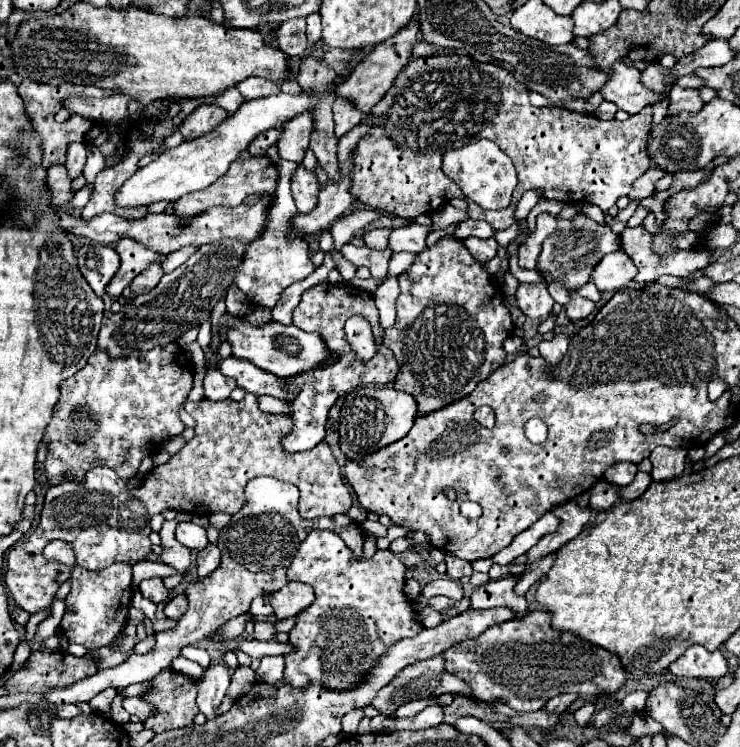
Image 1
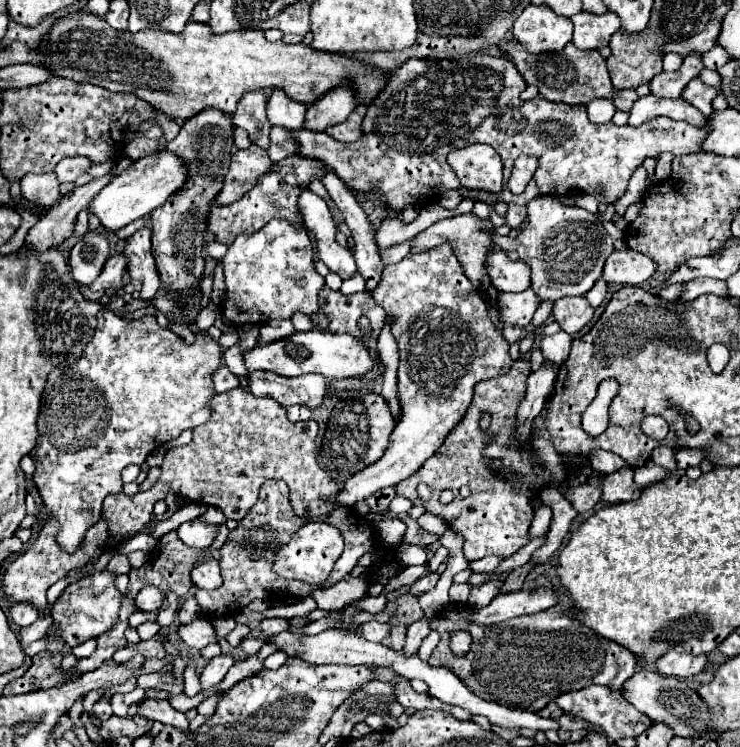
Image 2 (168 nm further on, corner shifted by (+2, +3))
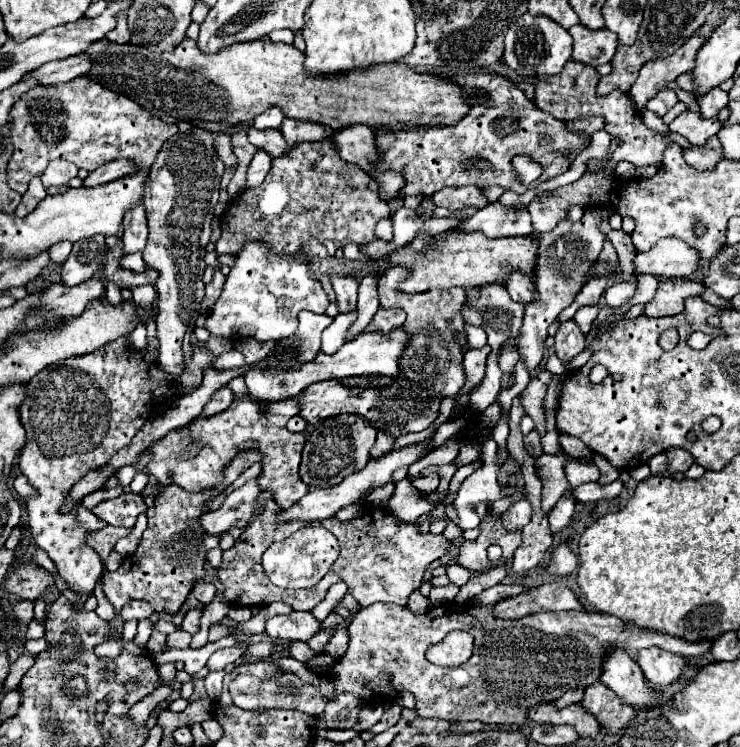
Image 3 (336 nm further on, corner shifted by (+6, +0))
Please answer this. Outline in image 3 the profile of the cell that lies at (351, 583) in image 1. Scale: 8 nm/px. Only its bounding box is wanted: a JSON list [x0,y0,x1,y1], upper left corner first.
[262,526,340,588]

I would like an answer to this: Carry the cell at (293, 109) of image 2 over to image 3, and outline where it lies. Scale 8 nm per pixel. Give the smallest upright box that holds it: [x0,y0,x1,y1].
[252,108,284,130]

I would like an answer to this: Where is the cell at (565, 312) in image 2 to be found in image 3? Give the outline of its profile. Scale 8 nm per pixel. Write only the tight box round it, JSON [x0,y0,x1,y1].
[554,320,586,364]

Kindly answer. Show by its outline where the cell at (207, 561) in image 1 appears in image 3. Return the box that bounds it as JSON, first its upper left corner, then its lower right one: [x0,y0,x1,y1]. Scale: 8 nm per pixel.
[192,582,216,606]

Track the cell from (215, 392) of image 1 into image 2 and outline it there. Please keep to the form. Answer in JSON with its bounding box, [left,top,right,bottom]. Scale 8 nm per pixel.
[212,365,240,393]

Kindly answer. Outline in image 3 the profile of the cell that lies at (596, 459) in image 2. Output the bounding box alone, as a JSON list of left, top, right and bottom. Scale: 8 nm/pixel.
[558,432,592,458]

